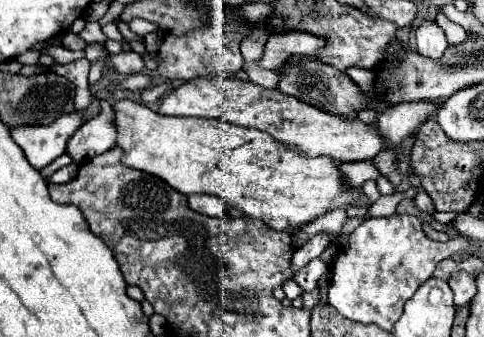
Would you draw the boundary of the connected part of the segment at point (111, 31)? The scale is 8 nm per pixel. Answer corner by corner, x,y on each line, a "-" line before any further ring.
115,21
115,23
105,25
105,27
103,27
103,33
105,33
105,37
107,37
107,39
115,39
115,41
119,41
119,43
123,45
123,49
127,49
127,51
131,49
131,47
129,47
129,43
127,43
127,41
123,39
123,35
119,33
119,29
117,29
117,21

